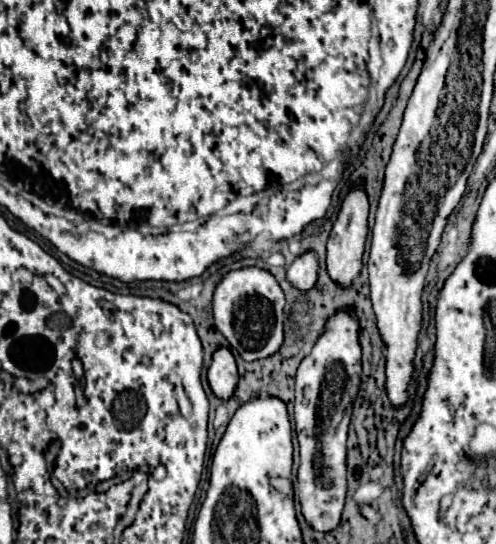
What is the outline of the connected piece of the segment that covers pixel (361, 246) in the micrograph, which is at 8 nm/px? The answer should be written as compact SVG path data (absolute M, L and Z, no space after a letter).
M359 184L343 200L339 218L333 224L333 230L331 230L331 236L327 242L327 272L329 272L329 278L335 284L339 284L341 288L351 288L353 280L359 276L359 272L363 268L363 252L365 252L365 240L367 240L367 232L369 232L367 214L369 214L369 202L363 192L363 186Z

